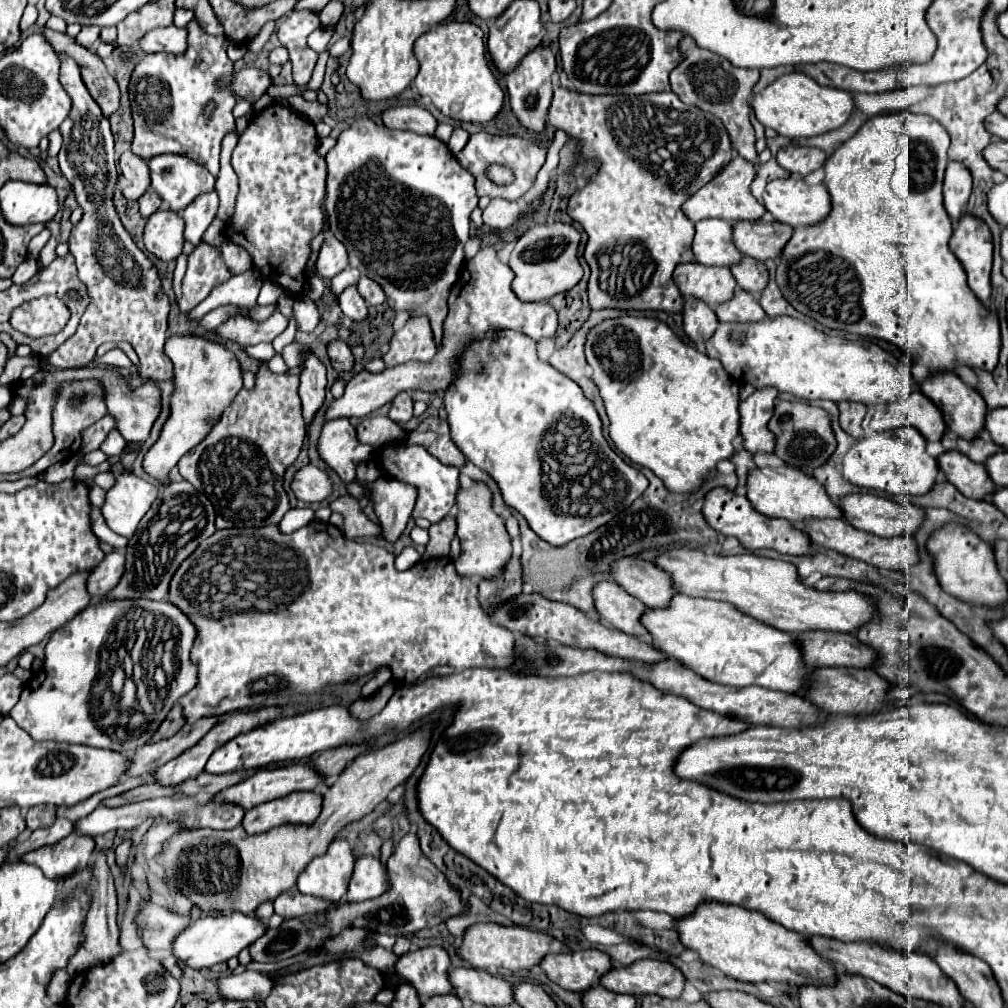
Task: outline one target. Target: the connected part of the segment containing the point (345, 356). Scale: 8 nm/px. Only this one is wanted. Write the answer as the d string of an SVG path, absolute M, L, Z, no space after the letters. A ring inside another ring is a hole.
M331 341L327 345L327 353L329 353L329 359L333 363L333 367L339 371L339 373L347 373L351 367L353 367L353 355L351 355L351 349L345 341Z

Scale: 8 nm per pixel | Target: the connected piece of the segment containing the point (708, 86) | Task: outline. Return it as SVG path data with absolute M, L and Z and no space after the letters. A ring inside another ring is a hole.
M683 37L679 43L679 51L683 55L683 61L671 71L671 89L673 93L687 105L695 105L703 111L709 111L713 115L717 115L731 141L733 147L737 151L737 155L753 161L757 157L755 151L755 137L753 137L753 127L749 123L749 97L751 91L755 87L755 83L759 81L759 69L741 69L741 67L733 67L727 59L701 49L695 45L695 41L691 37Z

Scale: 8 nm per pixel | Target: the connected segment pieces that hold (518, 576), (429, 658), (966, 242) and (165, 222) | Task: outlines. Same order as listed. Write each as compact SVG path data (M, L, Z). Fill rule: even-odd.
M511 557L497 577L483 579L479 583L479 601L483 609L489 613L491 605L497 605L507 597L519 595L521 589L523 589L523 567L519 557Z
M271 523L265 527L255 527L247 535L239 527L233 529L219 529L211 537L199 543L199 547L179 565L175 575L169 583L169 595L167 601L173 603L177 609L181 609L189 621L197 627L197 639L191 651L191 663L197 665L197 685L179 699L179 705L183 707L183 715L187 723L195 723L197 719L205 715L219 715L229 713L233 709L243 707L259 707L259 705L283 705L283 703L301 703L307 701L311 695L321 693L327 685L345 683L351 679L357 679L369 671L375 671L379 665L387 665L393 671L395 679L405 679L399 683L415 683L419 677L423 677L429 669L437 665L453 665L455 669L467 669L467 667L507 667L509 663L517 661L515 655L515 635L507 631L505 627L495 625L489 615L481 609L477 601L477 585L469 577L461 577L455 571L455 565L449 561L449 557L443 559L429 559L419 561L415 567L407 569L405 573L397 571L393 565L393 553L385 551L383 547L371 545L371 543L359 543L353 539L347 539L337 527L331 523L319 523L319 529L309 523L293 533L281 533L279 525Z
M965 215L959 221L959 227L953 231L949 247L965 267L969 287L975 293L975 297L983 305L989 305L993 261L993 243L989 227L981 219Z
M169 209L155 211L145 225L145 249L161 261L173 261L183 249L183 219Z

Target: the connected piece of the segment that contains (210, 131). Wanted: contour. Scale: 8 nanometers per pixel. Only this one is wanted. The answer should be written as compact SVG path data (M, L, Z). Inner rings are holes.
M193 19L187 25L189 39L187 51L181 55L151 53L135 65L129 83L129 99L133 107L135 139L131 151L145 161L163 155L177 153L203 165L213 177L219 175L219 153L223 135L235 127L233 105L235 97L221 83L229 83L233 75L233 61L227 57L229 39L225 35L213 37L201 31ZM207 101L215 101L217 109L211 119L201 115Z

